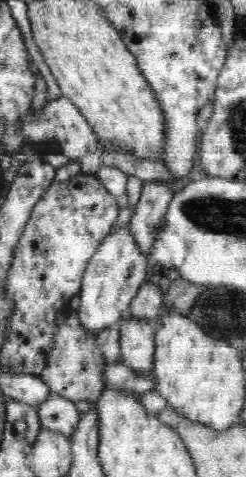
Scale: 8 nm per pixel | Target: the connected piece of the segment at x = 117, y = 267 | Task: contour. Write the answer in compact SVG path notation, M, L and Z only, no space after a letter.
M127 226L111 229L97 246L83 274L77 312L81 324L95 335L100 330L117 327L119 321L126 317L129 304L145 282L148 256L140 251Z

